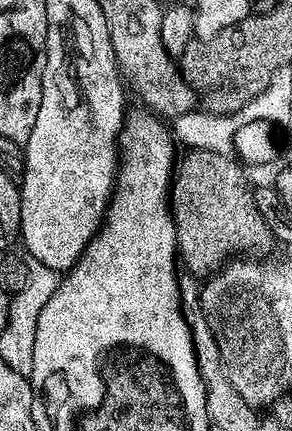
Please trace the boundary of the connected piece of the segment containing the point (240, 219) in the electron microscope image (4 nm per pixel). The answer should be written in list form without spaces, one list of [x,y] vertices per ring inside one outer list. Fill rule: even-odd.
[[[190,148],[186,157],[176,162],[171,182],[171,212],[177,228],[177,253],[188,272],[198,279],[208,279],[221,268],[230,255],[261,255],[264,249],[275,245],[272,231],[263,223],[259,207],[255,207],[253,189],[245,178],[246,170],[236,156],[215,151]]]

